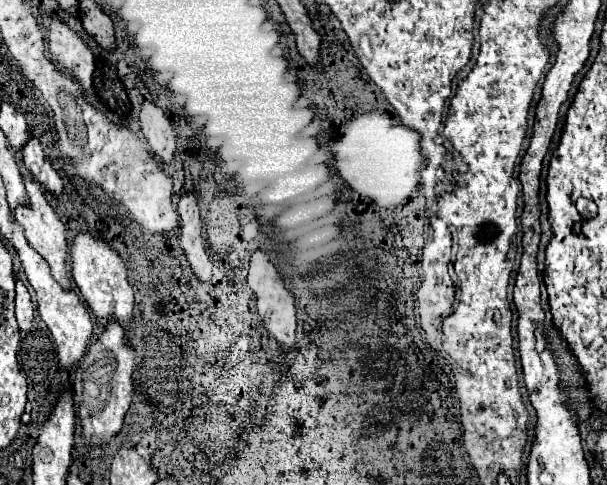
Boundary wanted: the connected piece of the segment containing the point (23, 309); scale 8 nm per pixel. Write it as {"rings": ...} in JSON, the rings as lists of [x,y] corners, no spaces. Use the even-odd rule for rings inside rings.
{"rings":[[[16,280],[16,320],[20,330],[30,330],[34,320],[34,306],[30,300],[30,292],[22,284],[22,280]]]}

